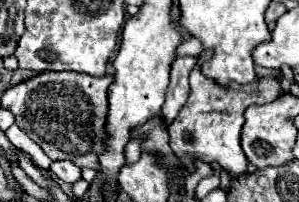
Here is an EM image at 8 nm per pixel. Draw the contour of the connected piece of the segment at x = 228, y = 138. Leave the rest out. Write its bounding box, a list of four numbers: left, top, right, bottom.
[168,68,280,180]

